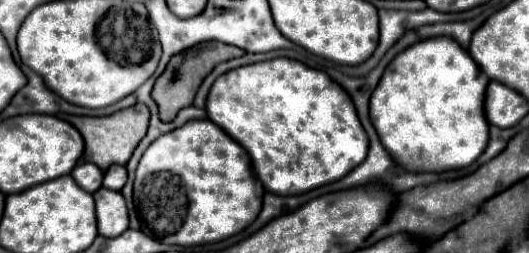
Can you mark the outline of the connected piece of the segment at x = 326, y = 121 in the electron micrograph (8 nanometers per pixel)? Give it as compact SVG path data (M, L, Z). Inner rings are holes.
M277 57L223 73L207 97L207 115L249 151L257 177L275 195L301 195L339 181L367 157L367 133L345 89L327 73Z

